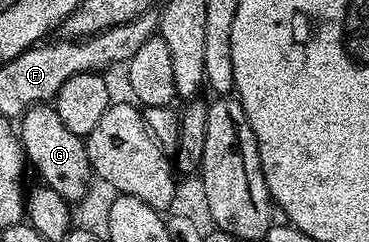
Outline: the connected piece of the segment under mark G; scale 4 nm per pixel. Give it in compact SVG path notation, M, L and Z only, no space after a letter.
M39 103L23 114L17 126L26 161L37 170L40 181L67 202L76 204L83 199L93 180L86 141L73 133L61 121L54 105Z

